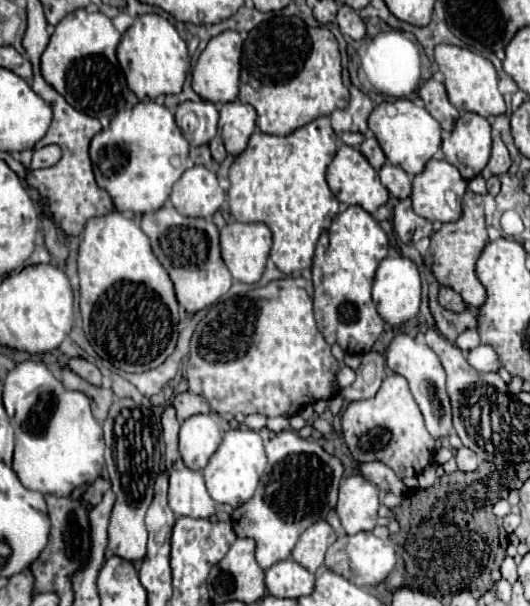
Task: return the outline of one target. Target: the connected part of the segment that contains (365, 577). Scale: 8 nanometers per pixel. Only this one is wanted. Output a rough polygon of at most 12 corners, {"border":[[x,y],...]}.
{"border":[[371,531],[341,535],[326,571],[359,587],[385,581],[395,551]]}

